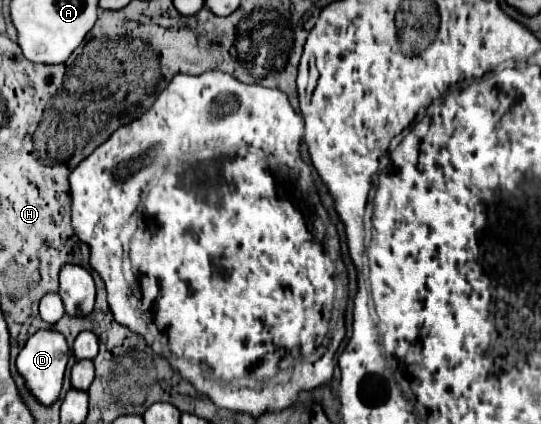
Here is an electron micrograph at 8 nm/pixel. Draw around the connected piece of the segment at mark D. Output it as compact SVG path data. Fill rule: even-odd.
M40 329L36 331L24 345L24 349L20 351L18 359L16 359L16 367L22 373L22 377L26 379L26 387L30 389L30 393L42 403L42 405L52 405L62 389L62 379L64 379L64 369L68 363L68 343L66 337L62 333L58 333L56 329Z

